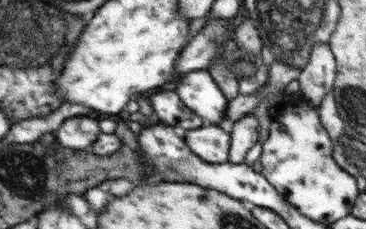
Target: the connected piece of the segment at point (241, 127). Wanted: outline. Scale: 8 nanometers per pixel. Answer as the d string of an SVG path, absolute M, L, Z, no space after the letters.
M252 112L239 117L231 128L230 141L228 144L227 161L231 164L243 163L247 150L257 142L259 138L259 125Z

